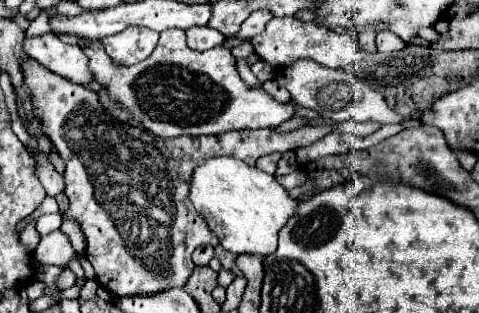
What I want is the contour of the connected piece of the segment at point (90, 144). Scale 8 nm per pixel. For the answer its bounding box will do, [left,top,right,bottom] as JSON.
[23,58,333,296]

